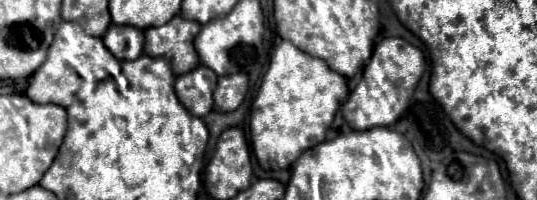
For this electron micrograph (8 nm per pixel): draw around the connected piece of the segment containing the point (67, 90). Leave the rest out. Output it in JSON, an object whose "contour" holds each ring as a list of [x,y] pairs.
{"contour":[[[48,58],[38,72],[32,74],[32,78],[28,80],[28,88],[26,88],[26,96],[36,102],[36,104],[58,104],[68,108],[72,104],[72,100],[76,98],[78,86],[82,84],[82,78],[60,58]]]}

